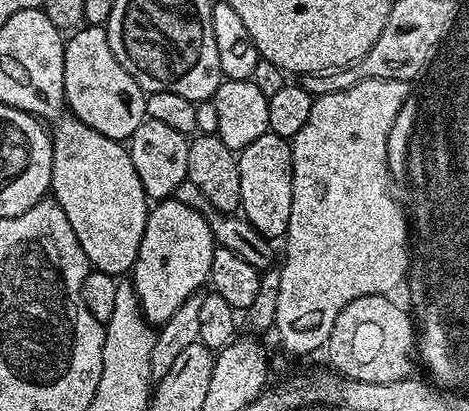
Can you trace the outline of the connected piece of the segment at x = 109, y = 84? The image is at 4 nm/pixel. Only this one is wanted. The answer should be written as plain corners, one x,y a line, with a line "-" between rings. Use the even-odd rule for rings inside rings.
82,25
74,36
65,40
64,93
69,114
75,115
84,125
96,129
109,139
129,140
132,133
146,117
147,92
116,61
112,45
108,45
108,33
102,25

